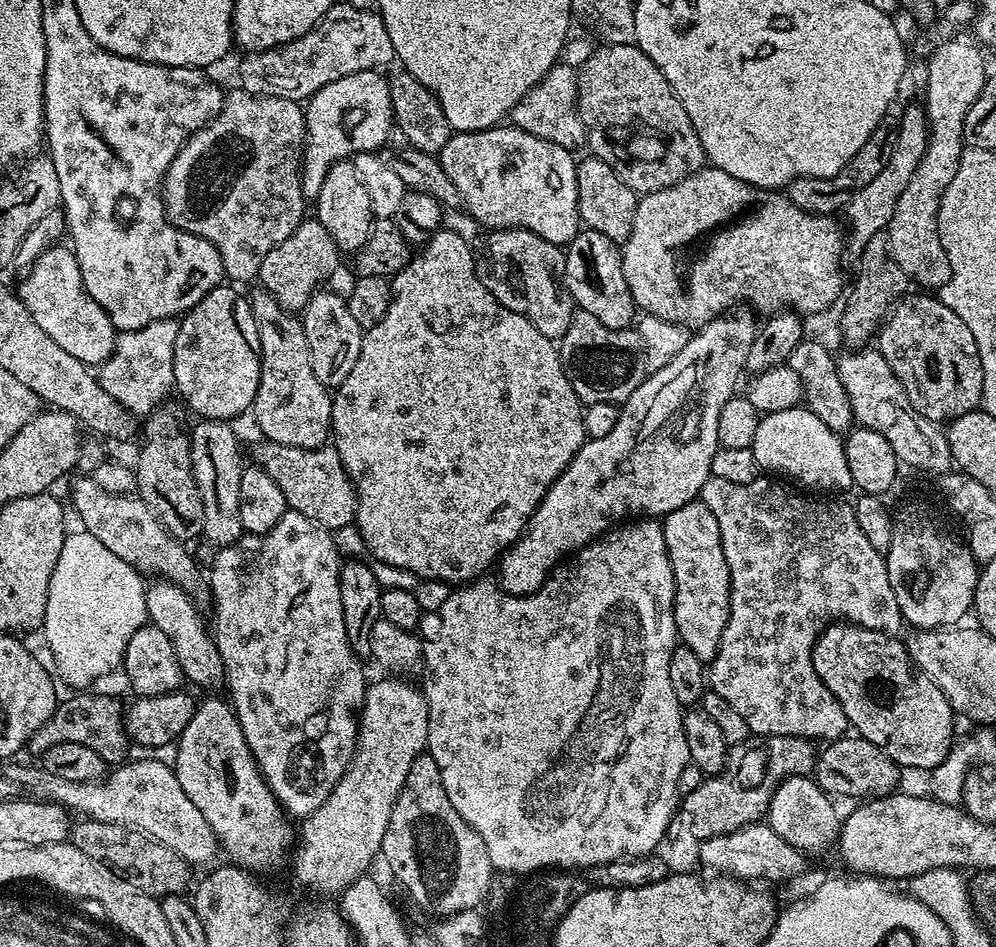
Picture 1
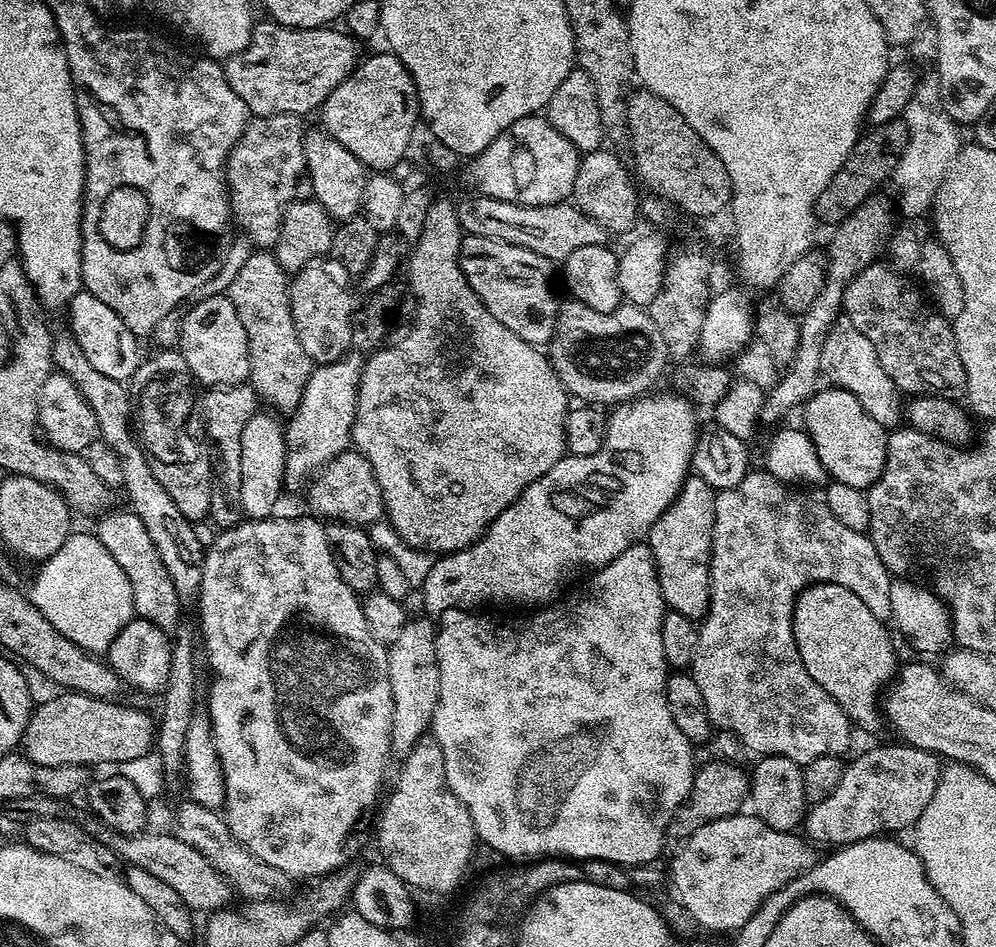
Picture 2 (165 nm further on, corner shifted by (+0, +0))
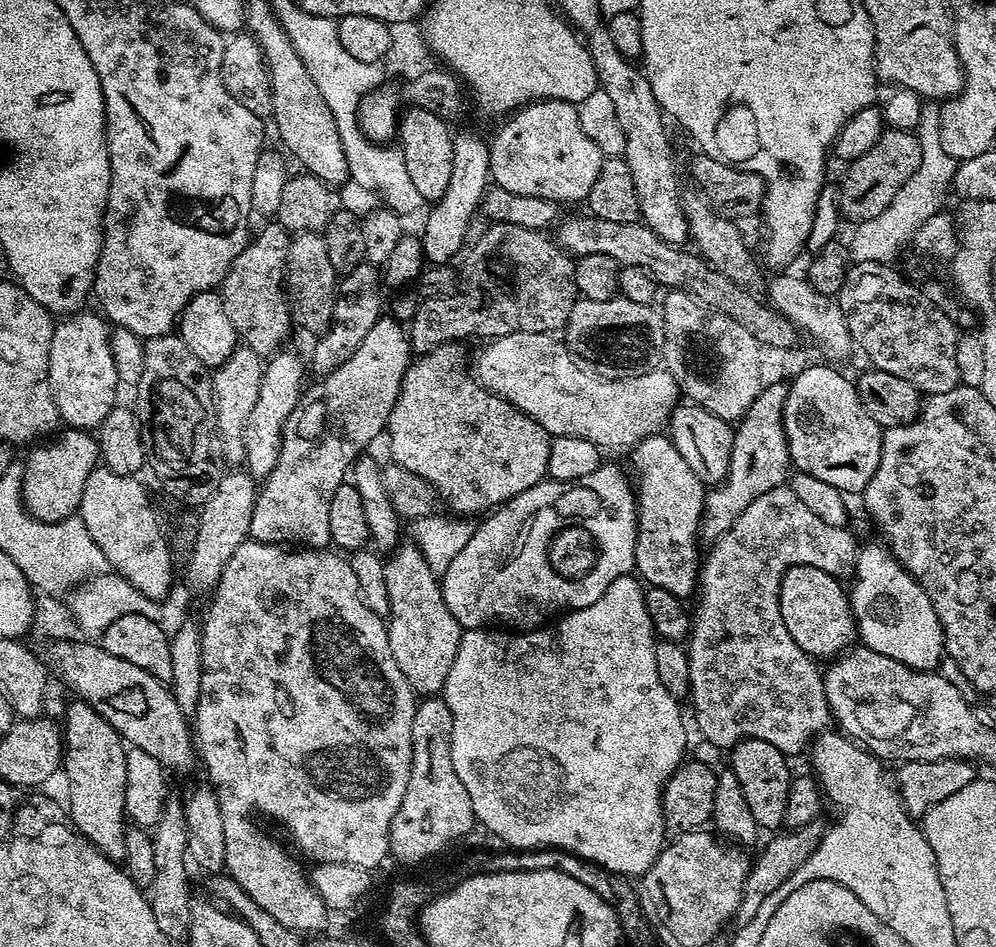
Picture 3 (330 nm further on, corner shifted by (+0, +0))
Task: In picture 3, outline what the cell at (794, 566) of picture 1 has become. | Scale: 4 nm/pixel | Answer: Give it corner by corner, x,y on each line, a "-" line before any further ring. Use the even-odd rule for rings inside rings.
790,486
766,490
738,514
734,526
711,541
698,581
700,609
695,609
690,639
687,641
690,666
690,701
696,711
699,735
714,742
714,746
728,750
737,740
758,738
770,742
778,751
795,758
807,749
821,732
829,731
833,723
832,711
826,702
824,677
817,661
807,656
790,638
786,622
780,613
780,587
786,570
794,566
818,566
837,578
853,575
858,543
851,531
842,526
826,526
815,516

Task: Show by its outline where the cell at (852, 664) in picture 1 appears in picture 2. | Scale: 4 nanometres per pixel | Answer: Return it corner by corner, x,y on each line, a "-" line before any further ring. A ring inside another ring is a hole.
810,584
796,599
792,615
792,633
802,666
838,702
849,721
864,732
876,732
882,724
882,693
897,671
896,648
887,632
885,621
879,620
846,586

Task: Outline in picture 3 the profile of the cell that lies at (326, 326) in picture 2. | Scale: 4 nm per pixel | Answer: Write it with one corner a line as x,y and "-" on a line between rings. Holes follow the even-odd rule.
297,232
288,242
288,261
286,262
286,291
288,307
292,310
292,318
297,329
305,328
308,332
323,334
332,325
334,302
338,287
338,273
330,266
330,250
326,250
326,242
320,232

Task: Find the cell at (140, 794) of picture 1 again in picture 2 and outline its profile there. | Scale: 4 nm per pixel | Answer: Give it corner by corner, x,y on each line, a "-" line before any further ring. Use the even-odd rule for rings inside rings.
188,802
182,807
178,823
172,826
173,835
181,838
187,845
194,846
219,873
222,873
245,899
271,899
285,883
286,878
280,870
262,862
251,854
233,837
227,821
215,810
-
220,816
220,817
219,817

